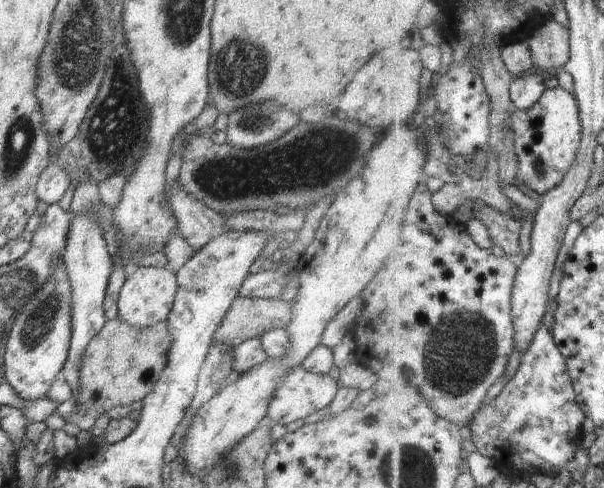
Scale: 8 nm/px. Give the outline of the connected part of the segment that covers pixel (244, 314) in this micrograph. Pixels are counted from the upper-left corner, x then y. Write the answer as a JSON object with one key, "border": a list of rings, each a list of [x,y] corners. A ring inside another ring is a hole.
{"border":[[[238,295],[215,330],[213,345],[227,344],[234,347],[248,339],[260,338],[274,329],[286,330],[292,317],[291,304],[280,298],[243,298]]]}

